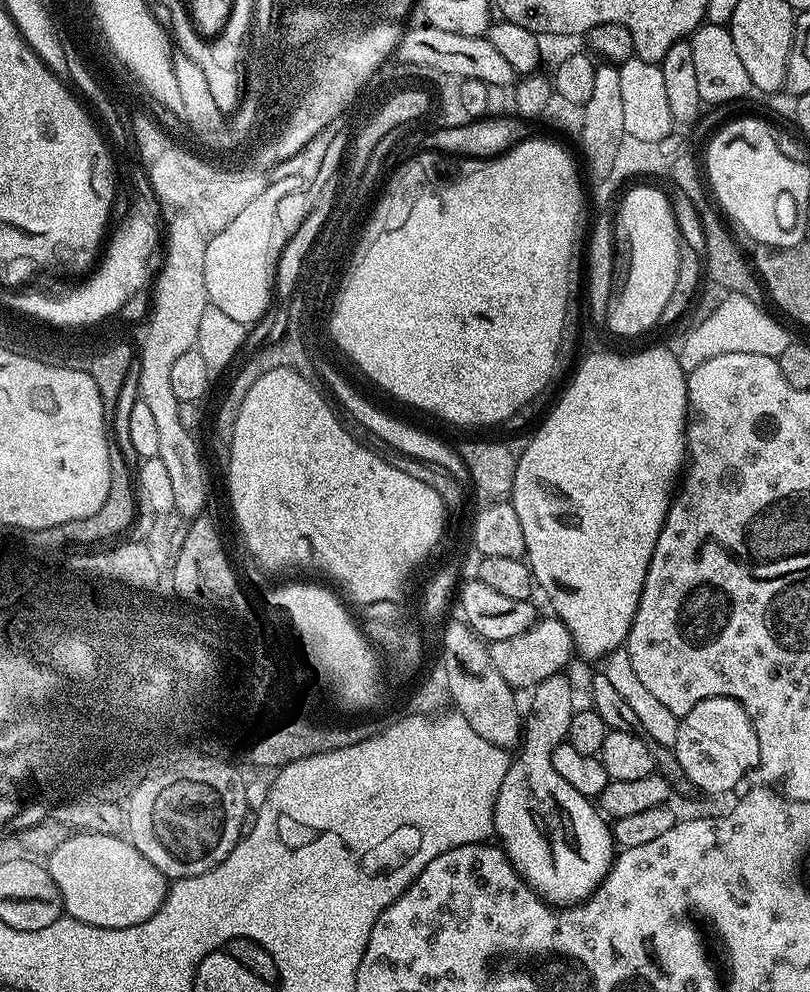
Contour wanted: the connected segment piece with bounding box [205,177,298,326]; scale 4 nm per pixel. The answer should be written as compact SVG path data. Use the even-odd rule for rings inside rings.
M297 177L271 181L265 192L255 198L234 222L230 222L208 241L205 260L208 302L211 307L223 310L229 318L234 318L234 322L252 326L255 320L263 318L264 311L272 300L281 249L287 246L293 236L291 227L280 228L276 215L281 215L284 199L297 191L297 188Z

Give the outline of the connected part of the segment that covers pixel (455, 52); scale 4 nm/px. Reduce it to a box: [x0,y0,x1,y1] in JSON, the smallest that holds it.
[394,26,518,90]

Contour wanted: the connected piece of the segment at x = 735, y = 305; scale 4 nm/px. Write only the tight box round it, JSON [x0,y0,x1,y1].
[678,294,790,373]

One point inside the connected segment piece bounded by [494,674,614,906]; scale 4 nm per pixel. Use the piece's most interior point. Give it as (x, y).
(558, 840)

